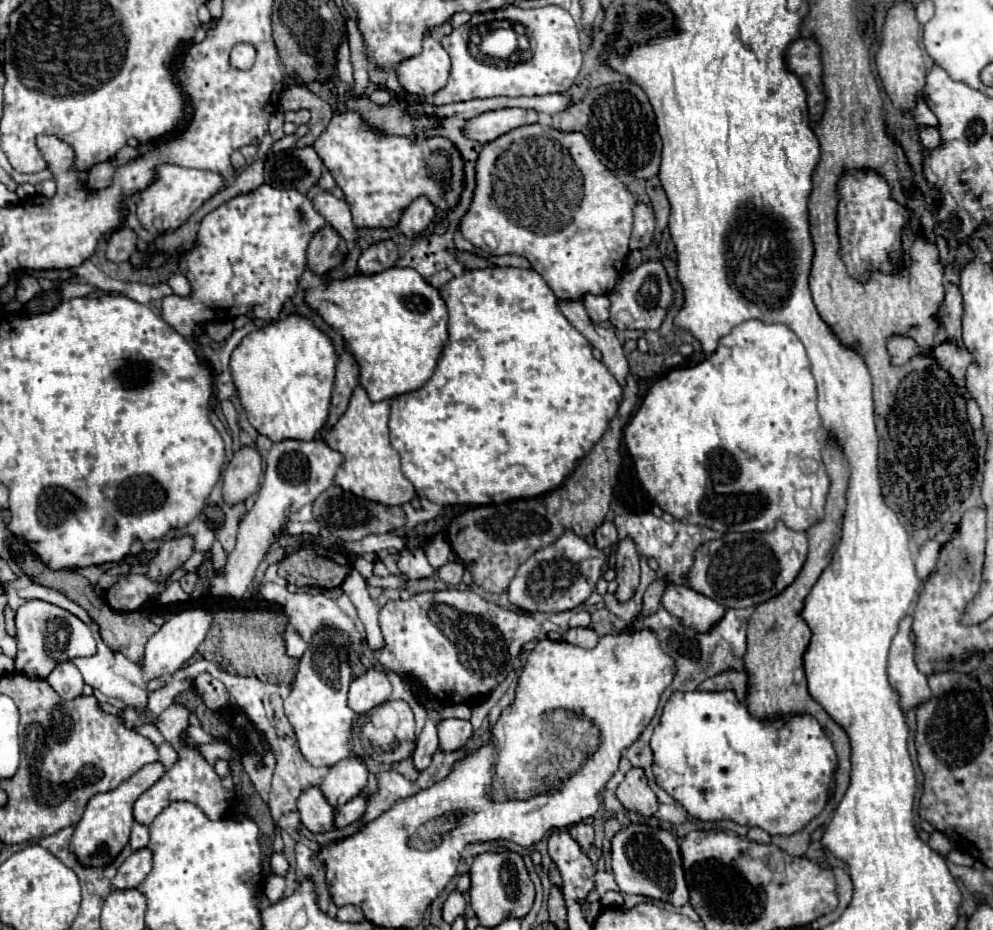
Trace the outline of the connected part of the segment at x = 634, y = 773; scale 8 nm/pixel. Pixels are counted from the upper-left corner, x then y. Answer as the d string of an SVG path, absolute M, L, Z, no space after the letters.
M640 767L630 769L626 773L624 781L618 785L616 797L628 811L636 811L644 817L652 817L658 811L658 799L654 791L648 787L644 769Z

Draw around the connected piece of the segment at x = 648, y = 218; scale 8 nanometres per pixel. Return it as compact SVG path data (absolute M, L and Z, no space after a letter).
M642 203L636 205L634 215L636 215L636 221L638 221L638 241L634 241L634 249L642 249L652 241L656 219L654 219L654 213L648 211L648 207L642 205Z

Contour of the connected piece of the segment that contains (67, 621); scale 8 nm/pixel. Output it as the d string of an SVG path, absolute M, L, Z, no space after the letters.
M38 599L26 601L16 611L16 641L16 671L34 679L46 679L58 661L70 661L74 657L88 657L96 653L96 641L86 623L60 607Z

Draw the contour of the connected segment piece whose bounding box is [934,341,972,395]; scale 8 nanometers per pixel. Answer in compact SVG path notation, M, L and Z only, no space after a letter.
M948 341L948 343L936 345L934 357L954 377L954 381L962 387L962 393L968 395L968 391L964 387L964 373L966 373L966 367L972 363L972 355L964 347L956 347L954 343Z

